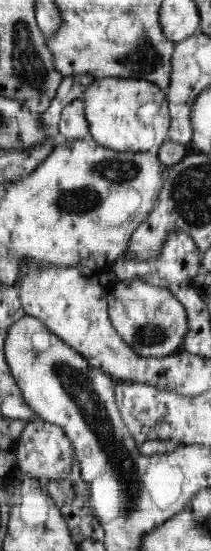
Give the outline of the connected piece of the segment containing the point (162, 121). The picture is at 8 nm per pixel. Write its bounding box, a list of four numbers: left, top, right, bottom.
[81,78,171,154]

